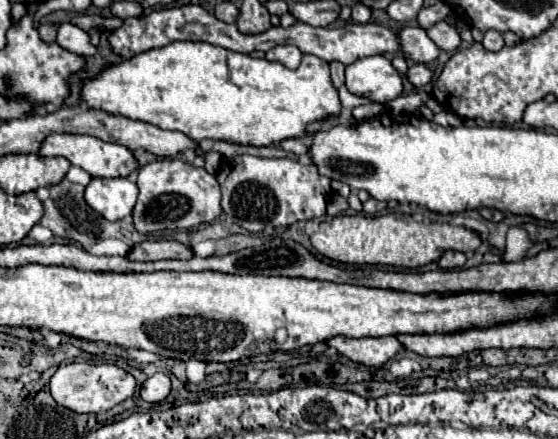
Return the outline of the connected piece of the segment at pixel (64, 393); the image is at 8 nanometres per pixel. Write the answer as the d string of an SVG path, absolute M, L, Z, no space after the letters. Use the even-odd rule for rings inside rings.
M72 362L62 364L54 372L54 376L50 378L50 392L52 392L52 398L60 406L66 406L66 408L70 408L74 412L100 414L100 412L106 412L106 410L114 408L116 404L120 404L122 400L132 396L132 392L134 392L134 376L124 372L122 368L118 368L114 364Z

